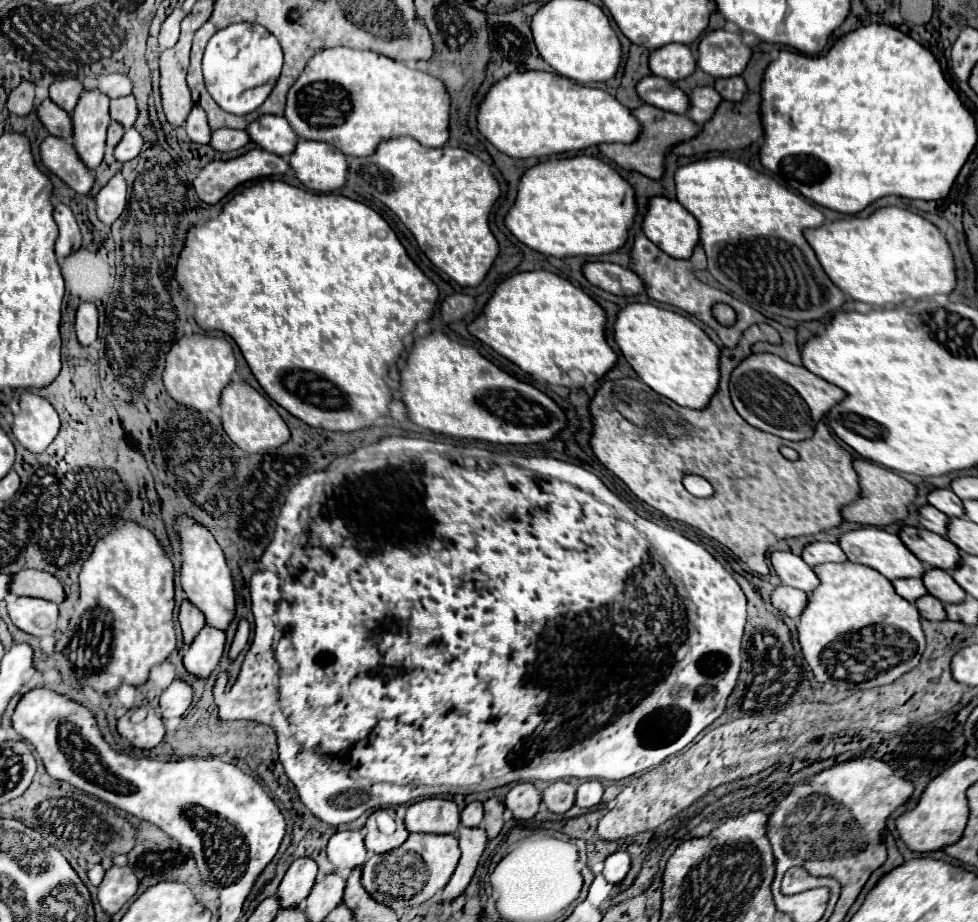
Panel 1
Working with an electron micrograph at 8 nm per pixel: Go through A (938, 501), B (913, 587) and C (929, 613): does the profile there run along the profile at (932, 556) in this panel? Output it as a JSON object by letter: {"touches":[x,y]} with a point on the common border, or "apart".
{"A":"apart","B":"apart","C":"apart"}

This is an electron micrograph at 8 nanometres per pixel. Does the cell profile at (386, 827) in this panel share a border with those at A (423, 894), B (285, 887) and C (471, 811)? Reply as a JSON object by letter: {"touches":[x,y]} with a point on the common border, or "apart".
{"A":{"touches":[393,849]},"B":"apart","C":"apart"}

